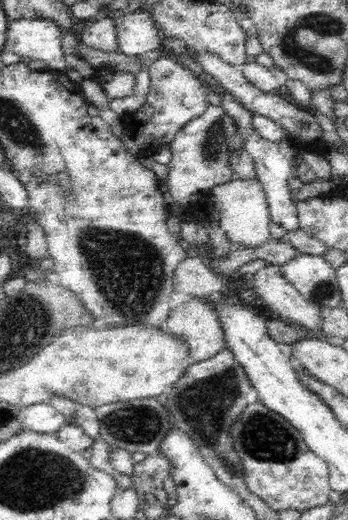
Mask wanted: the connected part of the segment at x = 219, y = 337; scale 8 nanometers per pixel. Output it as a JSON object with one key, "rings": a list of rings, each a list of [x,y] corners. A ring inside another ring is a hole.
{"rings":[[[187,297],[175,305],[160,326],[188,340],[194,361],[216,355],[226,340],[216,304],[209,297]]]}

